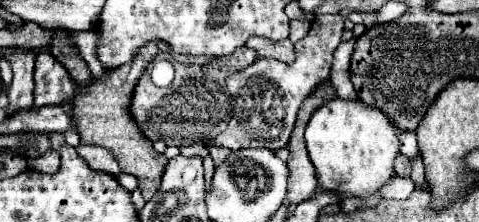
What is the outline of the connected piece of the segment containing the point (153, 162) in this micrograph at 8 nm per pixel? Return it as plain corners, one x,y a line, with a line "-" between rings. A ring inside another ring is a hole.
150,42
146,48
142,48
138,52
136,60
126,64
126,68
116,68
114,72
104,72
102,80
94,80
94,84
90,84
86,88
78,88
78,94
74,96
74,104
70,108
70,114
72,114
78,134
80,134
80,142
108,148
114,154
114,158
118,160
122,172
134,174
138,180
142,180
142,184
138,188
146,200
150,200
158,192
160,180
164,174
164,164
168,160
162,158
152,148
152,142
146,140
146,136
134,122
134,118
130,114
130,98
132,98
132,92
134,92
140,76
144,74
146,66
156,58
156,54
158,54
158,46
156,46
156,42

